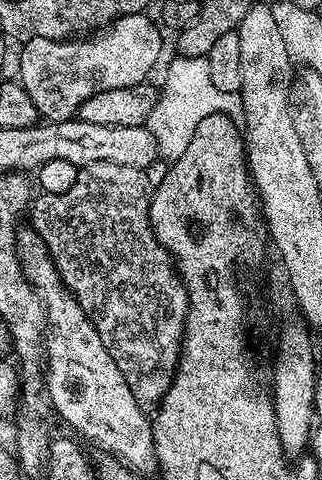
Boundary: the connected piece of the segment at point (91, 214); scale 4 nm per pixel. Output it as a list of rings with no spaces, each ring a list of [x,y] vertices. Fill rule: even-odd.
[[[106,161],[91,163],[78,172],[77,181],[70,189],[49,195],[49,203],[45,203],[49,205],[49,209],[53,209],[51,211],[53,223],[67,227],[67,231],[75,231],[75,235],[79,231],[81,249],[87,255],[87,265],[101,265],[101,271],[119,271],[119,273],[111,273],[111,275],[119,275],[119,277],[111,277],[111,279],[117,279],[117,285],[115,281],[111,285],[101,285],[101,289],[97,289],[97,297],[93,297],[93,301],[81,302],[80,306],[91,319],[108,353],[115,359],[116,366],[127,380],[132,394],[143,405],[158,404],[166,391],[170,389],[170,384],[177,373],[181,339],[185,335],[185,320],[189,310],[185,284],[181,281],[181,275],[177,271],[169,250],[164,249],[159,243],[149,218],[151,196],[149,175],[144,169],[125,167],[123,163],[107,163]],[[105,305],[113,309],[109,317],[101,317],[101,309],[105,309]],[[109,321],[117,321],[117,325],[123,323],[125,337],[121,337],[121,333],[117,333],[117,325],[109,325]],[[133,339],[147,339],[145,343],[149,345],[143,345],[143,343],[133,345]],[[145,384],[157,390],[154,393],[145,393]]]

